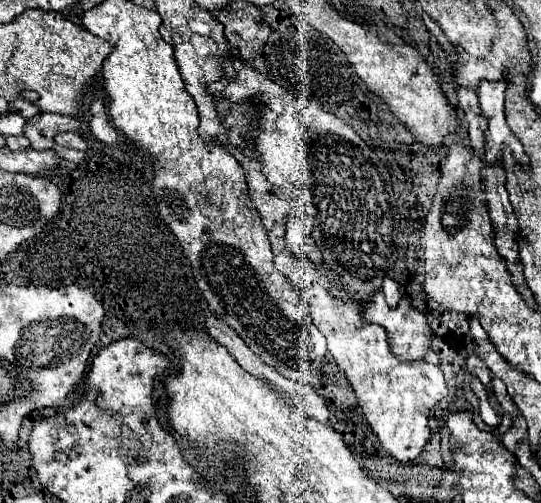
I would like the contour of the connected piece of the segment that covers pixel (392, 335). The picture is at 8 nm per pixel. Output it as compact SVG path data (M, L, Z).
M380 291L372 293L365 302L366 305L362 308L364 322L367 324L382 325L386 329L388 343L390 343L390 351L400 361L408 361L408 363L422 361L424 355L426 355L426 351L432 349L432 339L434 339L434 333L432 333L432 329L428 325L426 315L420 313L418 309L414 309L406 297L402 297L394 309L388 307L386 301L384 301L384 295Z

